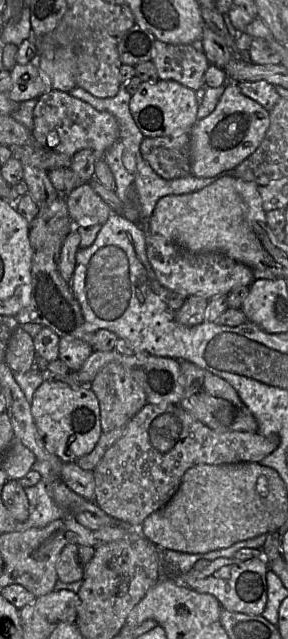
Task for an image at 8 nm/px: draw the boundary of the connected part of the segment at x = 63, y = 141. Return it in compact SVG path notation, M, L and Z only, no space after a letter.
M55 89L48 90L37 99L33 122L32 133L41 146L70 157L80 150L91 149L97 159L101 158L119 138L119 125L112 114L98 111L68 92Z

